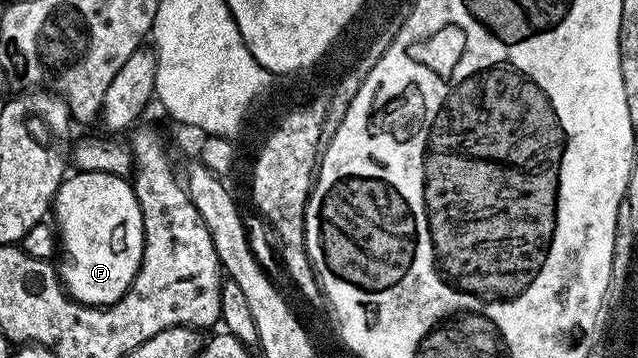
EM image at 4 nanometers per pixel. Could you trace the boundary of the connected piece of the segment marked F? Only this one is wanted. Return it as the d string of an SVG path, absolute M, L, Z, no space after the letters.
M106 172L69 173L56 193L54 225L58 231L58 250L60 253L58 258L58 273L60 281L64 283L64 288L68 292L68 297L71 298L73 302L81 302L83 306L99 306L101 308L113 306L130 288L134 276L140 270L140 261L144 255L144 208L141 199L134 189L133 183L129 181L129 179L110 176Z

